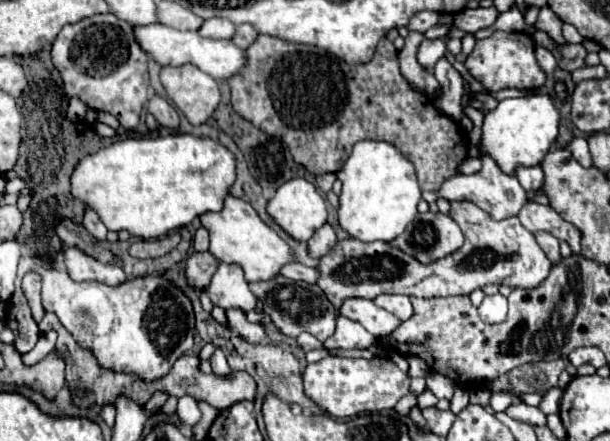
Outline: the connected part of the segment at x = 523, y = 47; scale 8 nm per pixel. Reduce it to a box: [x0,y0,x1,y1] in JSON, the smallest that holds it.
[465,31,545,91]

